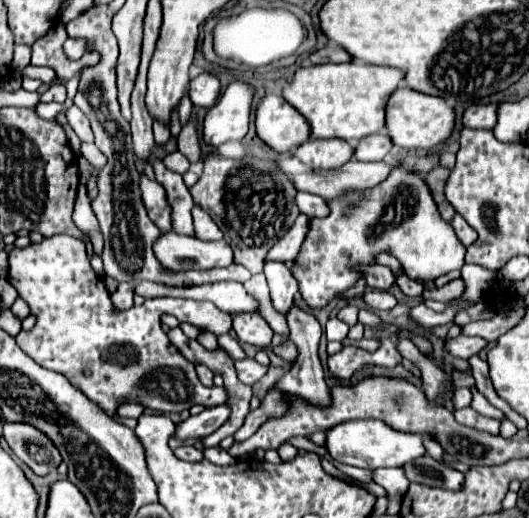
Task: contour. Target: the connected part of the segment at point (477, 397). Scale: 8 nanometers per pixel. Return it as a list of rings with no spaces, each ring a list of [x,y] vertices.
[[[472,385],[470,387],[470,391],[472,391],[472,409],[476,409],[480,415],[484,415],[484,417],[494,417],[494,419],[504,419],[504,413],[500,411],[500,409],[496,409],[494,405],[490,405],[488,403],[488,399]]]

